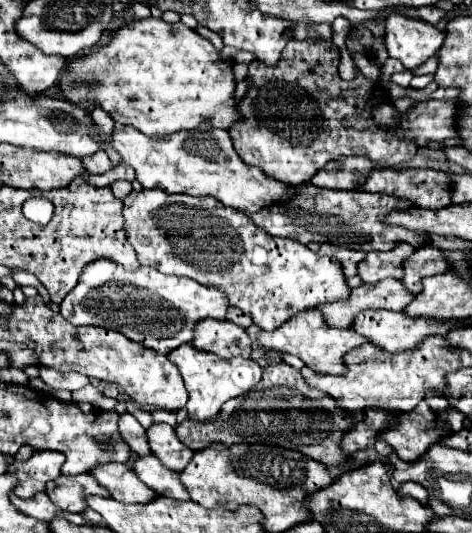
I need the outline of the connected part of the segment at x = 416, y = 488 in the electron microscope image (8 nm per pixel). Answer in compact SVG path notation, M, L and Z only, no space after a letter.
M405 482L405 484L401 484L399 490L397 490L397 494L405 496L405 498L415 498L417 502L427 504L427 490L421 484L417 484L417 482Z

